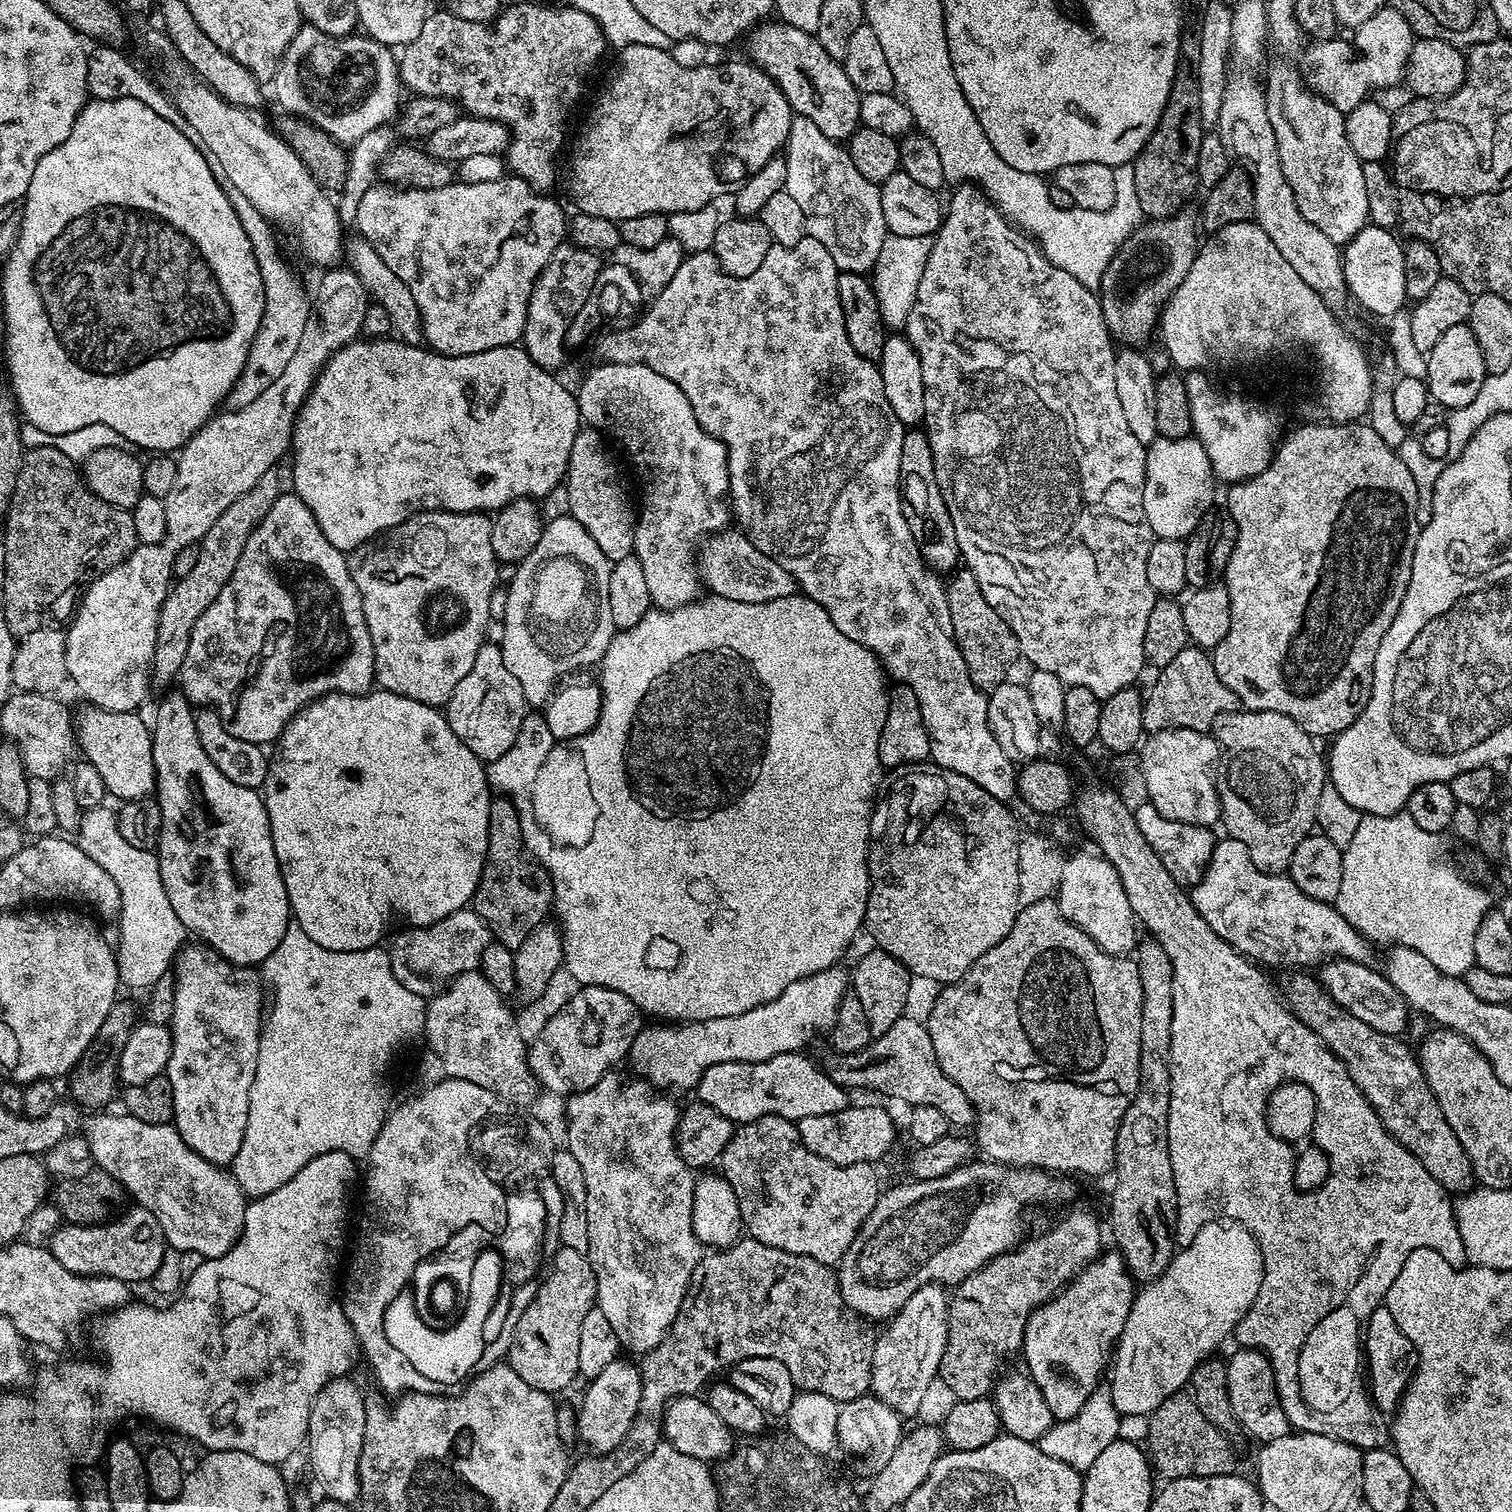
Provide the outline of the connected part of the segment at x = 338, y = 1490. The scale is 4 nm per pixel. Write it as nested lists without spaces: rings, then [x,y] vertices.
[[[337,1378],[322,1386],[318,1398],[314,1400],[314,1406],[308,1410],[310,1422],[306,1452],[308,1448],[308,1464],[312,1467],[312,1476],[327,1499],[349,1506],[355,1505],[360,1499],[358,1462],[366,1434],[365,1399],[365,1393],[360,1393],[359,1386],[352,1378]]]

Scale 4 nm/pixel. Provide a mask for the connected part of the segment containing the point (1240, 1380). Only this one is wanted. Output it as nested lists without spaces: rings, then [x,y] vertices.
[[[1240,1348],[1232,1357],[1227,1357],[1228,1373],[1226,1386],[1230,1390],[1230,1406],[1236,1415],[1237,1425],[1245,1428],[1259,1442],[1277,1440],[1289,1435],[1288,1415],[1282,1410],[1276,1393],[1276,1383],[1272,1373],[1272,1364],[1267,1356],[1254,1348]]]

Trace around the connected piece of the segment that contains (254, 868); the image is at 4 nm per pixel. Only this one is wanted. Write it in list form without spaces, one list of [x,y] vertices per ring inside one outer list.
[[[168,690],[161,696],[164,697],[156,708],[156,725],[153,723],[150,731],[156,775],[154,799],[160,808],[158,859],[166,898],[170,898],[170,906],[174,906],[174,914],[178,914],[185,933],[192,935],[193,932],[197,941],[207,944],[237,968],[263,965],[270,954],[274,954],[278,942],[282,942],[282,934],[286,934],[292,920],[264,797],[257,789],[230,782],[230,778],[206,758],[202,742],[198,742],[194,706],[183,692]]]

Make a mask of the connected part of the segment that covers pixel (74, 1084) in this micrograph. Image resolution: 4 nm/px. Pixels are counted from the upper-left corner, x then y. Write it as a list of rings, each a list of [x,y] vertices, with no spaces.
[[[120,1000],[113,1004],[110,1013],[98,1028],[98,1033],[91,1040],[90,1046],[72,1068],[66,1082],[70,1088],[71,1096],[69,1097],[74,1099],[81,1109],[86,1108],[88,1112],[98,1112],[108,1106],[107,1103],[111,1100],[115,1088],[118,1088],[121,1051],[129,1040],[137,1018],[130,1003]]]

